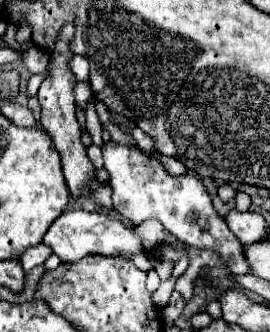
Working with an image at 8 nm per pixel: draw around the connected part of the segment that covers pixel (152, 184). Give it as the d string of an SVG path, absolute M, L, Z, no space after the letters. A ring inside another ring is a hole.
M103 143L103 161L109 173L109 181L113 187L113 207L129 219L133 225L139 225L145 219L159 219L179 241L187 241L187 245L199 245L209 249L219 249L223 257L231 257L231 273L247 273L247 265L243 265L243 257L239 257L239 239L229 231L227 223L213 209L211 197L203 187L201 179L195 173L171 175L157 157L145 155L137 147L119 145L119 143Z

